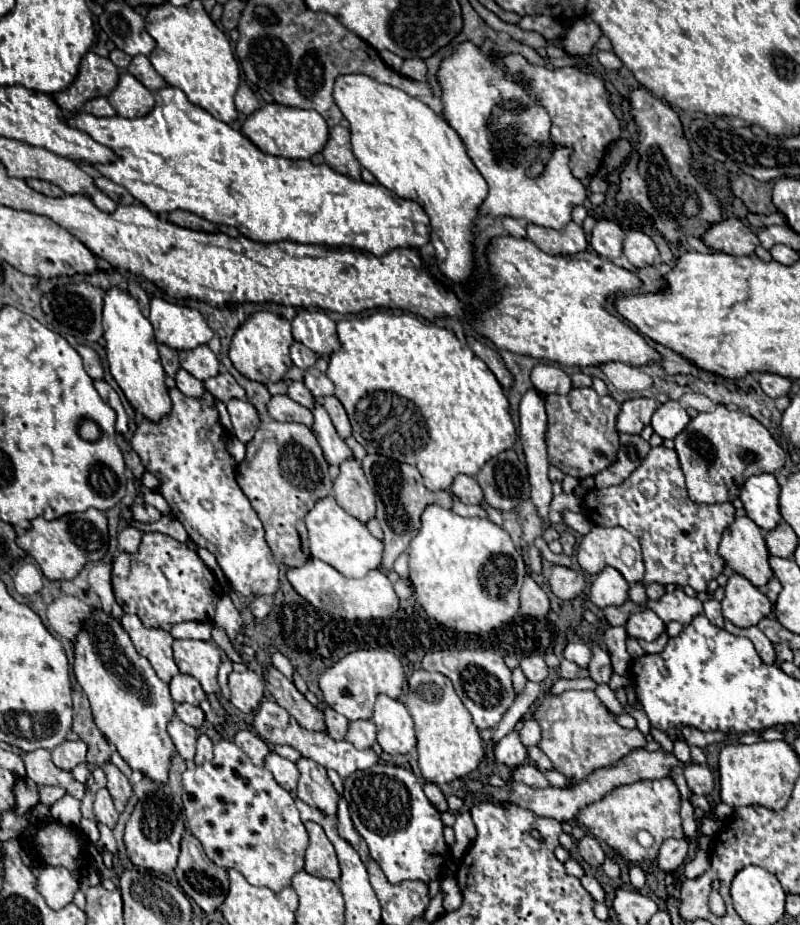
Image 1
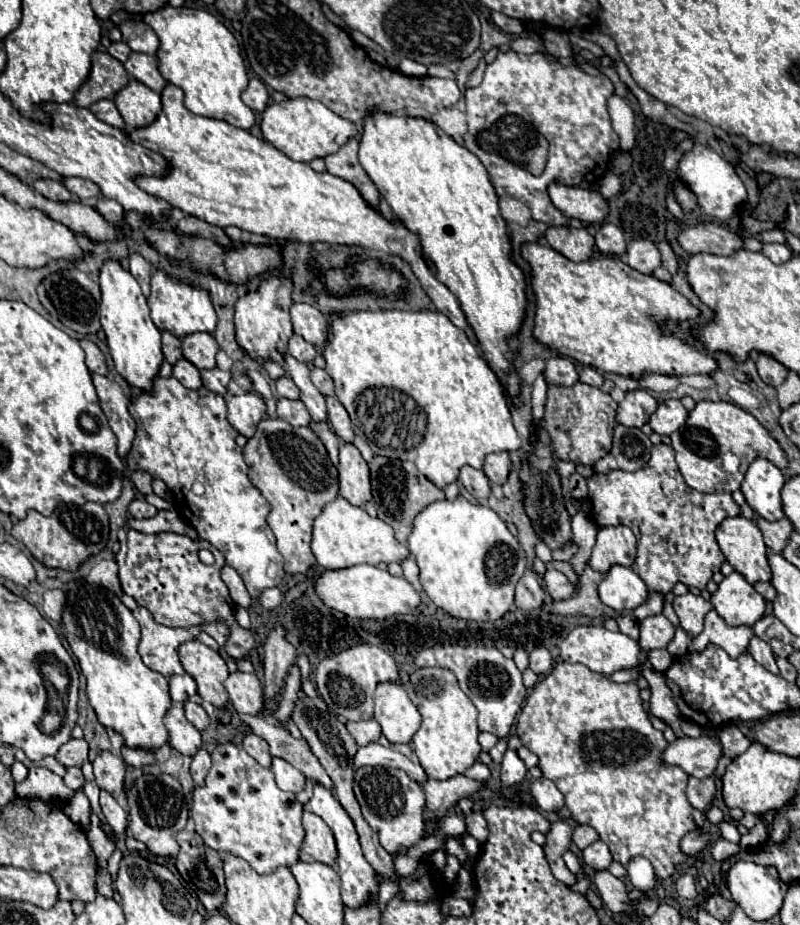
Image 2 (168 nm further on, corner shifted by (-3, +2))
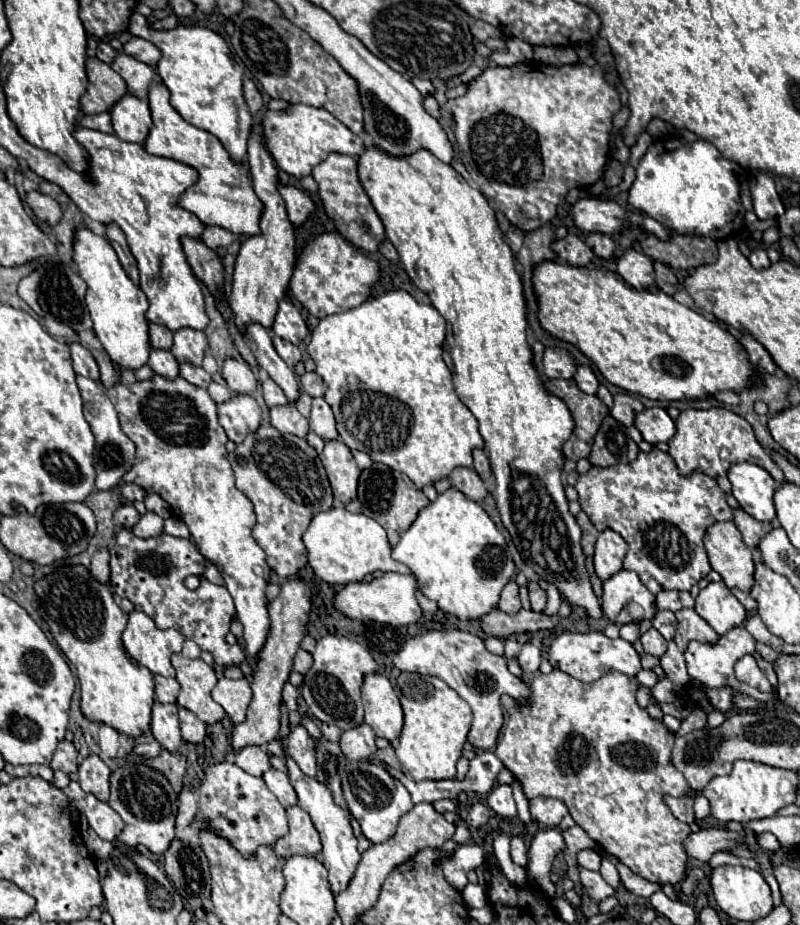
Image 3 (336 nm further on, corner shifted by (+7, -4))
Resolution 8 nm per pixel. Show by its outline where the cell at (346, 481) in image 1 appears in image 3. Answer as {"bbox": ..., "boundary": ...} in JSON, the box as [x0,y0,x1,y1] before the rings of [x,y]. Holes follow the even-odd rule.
{"bbox":[321,441,359,503],"boundary":[[[327,441],[321,451],[321,463],[327,471],[331,489],[335,499],[341,503],[347,503],[357,497],[357,479],[359,479],[359,467],[353,459],[351,449],[343,441]]]}

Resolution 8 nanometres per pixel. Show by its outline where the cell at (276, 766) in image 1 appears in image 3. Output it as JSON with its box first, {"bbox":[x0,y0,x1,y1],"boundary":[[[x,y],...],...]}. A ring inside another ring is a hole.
{"bbox":[263,767,297,807],"boundary":[[[271,767],[271,769],[263,775],[263,779],[265,779],[269,791],[279,799],[279,803],[281,803],[283,807],[291,807],[291,805],[297,803],[297,793],[295,793],[293,785],[289,783],[287,773]]]}

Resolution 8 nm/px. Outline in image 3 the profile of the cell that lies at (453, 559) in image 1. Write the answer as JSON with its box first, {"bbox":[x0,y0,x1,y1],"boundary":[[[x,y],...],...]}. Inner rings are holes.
{"bbox":[391,487,515,619],"boundary":[[[455,487],[439,493],[435,501],[431,501],[419,511],[413,525],[401,535],[401,541],[393,547],[391,557],[411,569],[411,573],[419,579],[419,589],[423,595],[437,601],[441,611],[451,613],[459,619],[479,619],[481,615],[495,609],[501,589],[509,579],[515,577],[515,563],[507,553],[507,543],[499,529],[479,503],[467,499]]]}

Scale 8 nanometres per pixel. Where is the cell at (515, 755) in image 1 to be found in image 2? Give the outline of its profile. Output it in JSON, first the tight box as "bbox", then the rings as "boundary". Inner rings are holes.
{"bbox":[501,749,527,787],"boundary":[[[507,749],[501,761],[501,781],[507,787],[517,787],[527,777],[527,767],[523,759],[517,755],[517,751]]]}

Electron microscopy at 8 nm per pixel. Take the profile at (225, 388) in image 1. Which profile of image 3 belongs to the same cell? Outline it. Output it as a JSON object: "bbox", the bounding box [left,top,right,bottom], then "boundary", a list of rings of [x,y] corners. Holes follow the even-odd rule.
{"bbox":[179,363,211,389],"boundary":[[[179,363],[179,375],[183,379],[187,379],[189,383],[203,387],[203,389],[207,389],[211,383],[211,375],[207,371],[203,371],[203,367],[197,367],[191,363]]]}

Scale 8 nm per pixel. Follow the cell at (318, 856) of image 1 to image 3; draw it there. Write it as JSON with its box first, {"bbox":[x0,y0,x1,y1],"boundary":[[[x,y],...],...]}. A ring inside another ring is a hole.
{"bbox":[273,805,321,857],"boundary":[[[293,805],[293,807],[287,807],[287,819],[289,819],[289,833],[277,839],[277,843],[273,845],[273,851],[279,857],[319,855],[321,841],[309,813],[303,811],[299,805]]]}

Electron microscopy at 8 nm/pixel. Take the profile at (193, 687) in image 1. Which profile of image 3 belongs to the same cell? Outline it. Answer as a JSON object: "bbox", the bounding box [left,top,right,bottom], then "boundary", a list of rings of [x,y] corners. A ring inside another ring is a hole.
{"bbox":[155,675,179,703],"boundary":[[[155,675],[155,695],[161,703],[175,703],[179,695],[177,679],[167,679],[163,675]]]}

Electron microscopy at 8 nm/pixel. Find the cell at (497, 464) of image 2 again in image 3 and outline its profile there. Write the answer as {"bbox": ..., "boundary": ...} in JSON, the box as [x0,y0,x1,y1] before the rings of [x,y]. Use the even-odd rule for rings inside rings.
{"bbox":[473,449,491,481],"boundary":[[[473,449],[473,469],[479,473],[479,477],[483,481],[491,479],[491,465],[489,465],[489,457],[483,449]]]}

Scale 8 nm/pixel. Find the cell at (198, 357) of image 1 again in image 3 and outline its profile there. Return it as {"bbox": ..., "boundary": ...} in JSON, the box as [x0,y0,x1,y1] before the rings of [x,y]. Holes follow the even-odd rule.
{"bbox":[171,327,207,365],"boundary":[[[191,327],[175,331],[171,353],[175,355],[177,361],[201,365],[205,349],[207,349],[207,337],[205,337],[203,331],[197,331],[197,329],[191,329]]]}

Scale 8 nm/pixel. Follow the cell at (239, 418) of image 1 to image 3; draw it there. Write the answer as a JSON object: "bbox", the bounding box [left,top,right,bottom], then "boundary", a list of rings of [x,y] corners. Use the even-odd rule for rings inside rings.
{"bbox":[219,395,261,443],"boundary":[[[235,395],[219,405],[219,423],[233,443],[241,443],[261,423],[261,407],[253,397]]]}

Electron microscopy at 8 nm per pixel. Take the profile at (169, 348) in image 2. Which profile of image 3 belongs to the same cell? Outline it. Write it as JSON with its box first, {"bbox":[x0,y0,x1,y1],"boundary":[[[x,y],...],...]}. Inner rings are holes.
{"bbox":[149,323,173,349],"boundary":[[[149,323],[149,341],[151,341],[153,347],[159,347],[159,349],[171,349],[171,343],[173,343],[173,331],[169,331],[169,329],[163,327],[163,325]]]}

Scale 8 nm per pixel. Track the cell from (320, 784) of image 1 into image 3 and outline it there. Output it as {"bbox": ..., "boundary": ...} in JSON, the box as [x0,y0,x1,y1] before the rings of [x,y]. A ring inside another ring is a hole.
{"bbox":[267,723,317,777],"boundary":[[[299,723],[297,727],[293,727],[291,735],[283,741],[275,739],[267,745],[267,753],[269,755],[277,755],[281,759],[285,759],[287,755],[293,757],[299,765],[299,769],[305,775],[315,777],[317,771],[317,759],[315,759],[315,741],[313,737],[307,733],[307,729]]]}

